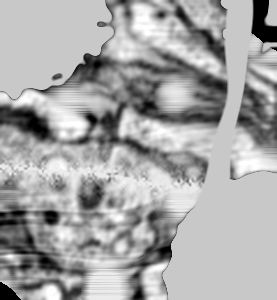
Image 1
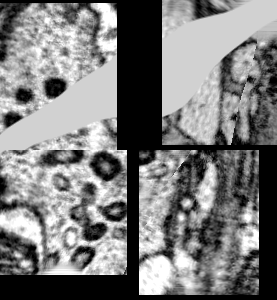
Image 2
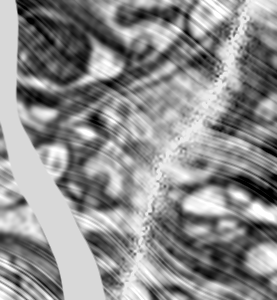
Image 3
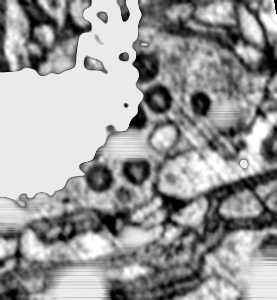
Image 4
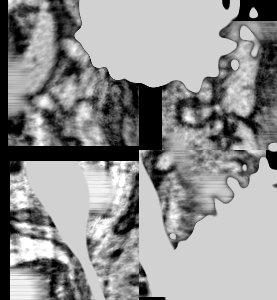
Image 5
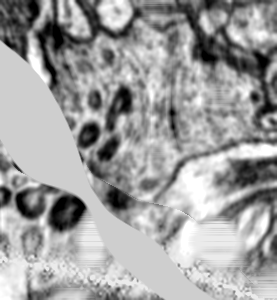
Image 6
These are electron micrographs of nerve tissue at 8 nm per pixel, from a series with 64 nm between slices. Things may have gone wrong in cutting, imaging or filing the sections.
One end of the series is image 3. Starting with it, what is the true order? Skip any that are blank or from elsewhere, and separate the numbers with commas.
3, 1, 5, 4, 2, 6

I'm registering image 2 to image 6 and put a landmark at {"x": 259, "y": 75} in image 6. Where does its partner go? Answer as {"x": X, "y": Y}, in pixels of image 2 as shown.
{"x": 29, "y": 8}

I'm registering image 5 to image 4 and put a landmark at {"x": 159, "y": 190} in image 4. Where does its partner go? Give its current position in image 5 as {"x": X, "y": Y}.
{"x": 38, "y": 103}

